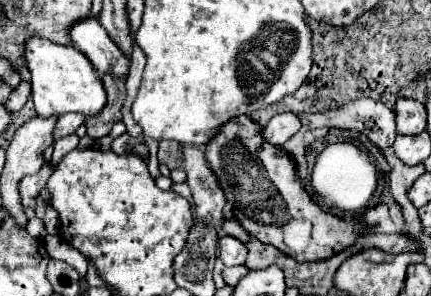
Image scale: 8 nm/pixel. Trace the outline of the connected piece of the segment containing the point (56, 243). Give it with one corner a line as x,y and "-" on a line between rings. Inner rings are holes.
46,235
44,244
50,258
61,260
73,266
80,275
87,273
87,259
61,236

